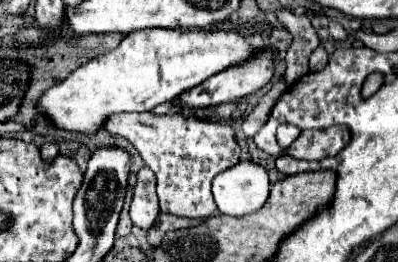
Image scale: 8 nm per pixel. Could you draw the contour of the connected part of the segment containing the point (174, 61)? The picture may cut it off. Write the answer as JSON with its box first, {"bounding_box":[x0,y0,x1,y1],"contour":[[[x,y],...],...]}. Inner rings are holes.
{"bounding_box":[36,29,266,135],"contour":[[[140,29],[122,39],[122,43],[104,53],[94,57],[92,61],[80,65],[66,79],[52,85],[48,91],[44,91],[36,101],[36,113],[48,119],[56,129],[78,133],[78,135],[92,135],[98,133],[106,119],[112,113],[134,113],[134,111],[150,111],[156,105],[164,101],[176,99],[180,93],[196,87],[198,83],[206,81],[208,77],[216,75],[218,71],[228,69],[230,65],[248,61],[252,53],[264,49],[266,43],[262,35],[250,35],[242,37],[236,31],[198,31],[198,33],[186,33],[178,29]]]}

